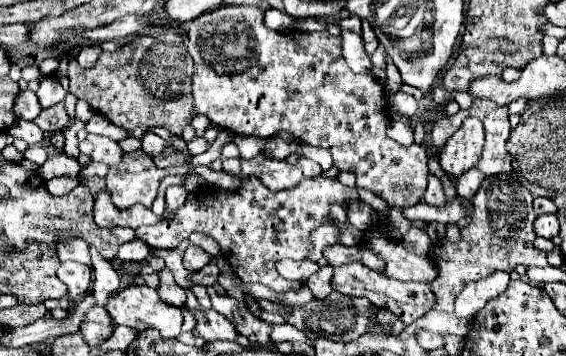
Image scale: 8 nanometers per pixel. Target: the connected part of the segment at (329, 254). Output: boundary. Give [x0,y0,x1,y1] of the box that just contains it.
[324,244,384,272]

